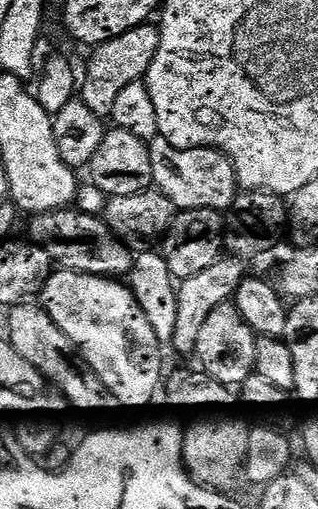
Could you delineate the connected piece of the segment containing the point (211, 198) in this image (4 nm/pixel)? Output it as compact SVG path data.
M157 138L150 140L151 160L153 161L153 187L179 211L193 209L213 209L220 213L230 211L235 204L235 196L241 188L231 159L213 147L194 147L177 149L169 141Z

